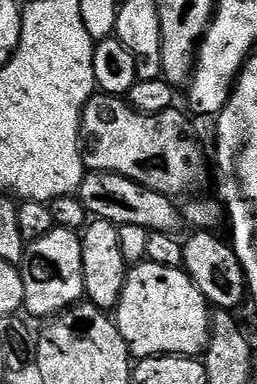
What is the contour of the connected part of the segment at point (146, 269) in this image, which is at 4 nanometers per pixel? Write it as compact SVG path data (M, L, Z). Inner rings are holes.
M146 260L132 265L119 297L119 305L113 311L115 322L119 325L121 336L131 350L132 359L178 356L198 359L207 349L211 335L211 316L207 298L193 284L191 277L182 268L165 268L165 264L153 264Z

